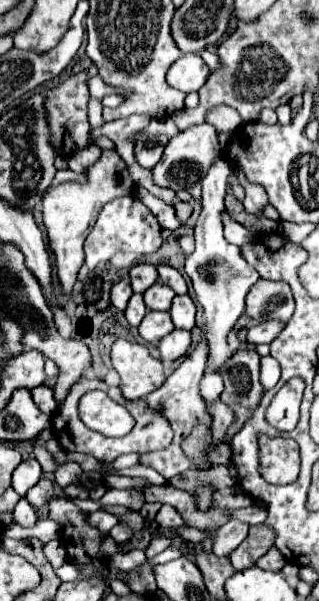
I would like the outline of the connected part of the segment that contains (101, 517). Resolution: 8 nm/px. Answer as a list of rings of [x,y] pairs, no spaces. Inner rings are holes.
[[[95,511],[95,513],[89,513],[89,525],[91,527],[95,527],[95,529],[99,529],[99,531],[103,531],[103,533],[109,533],[117,523],[119,523],[119,519],[115,517],[115,515],[111,515],[111,513],[105,513],[105,511]]]

